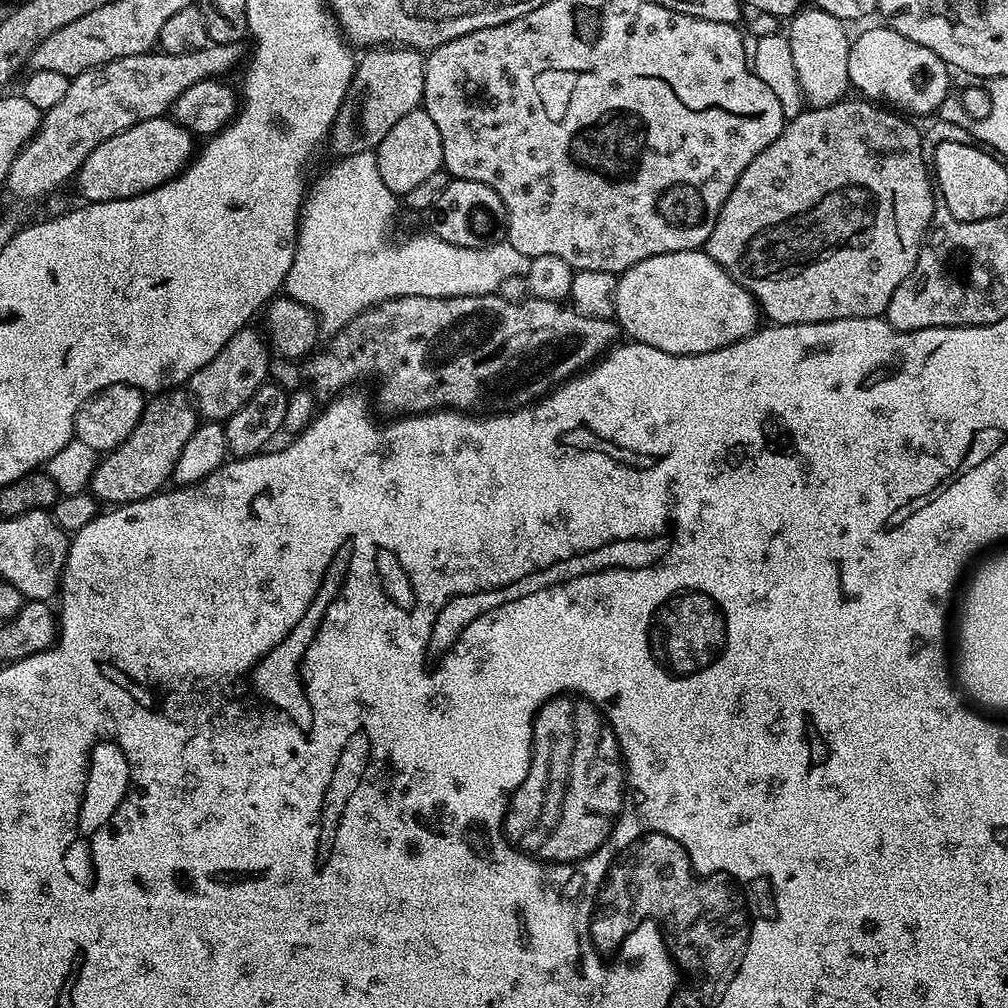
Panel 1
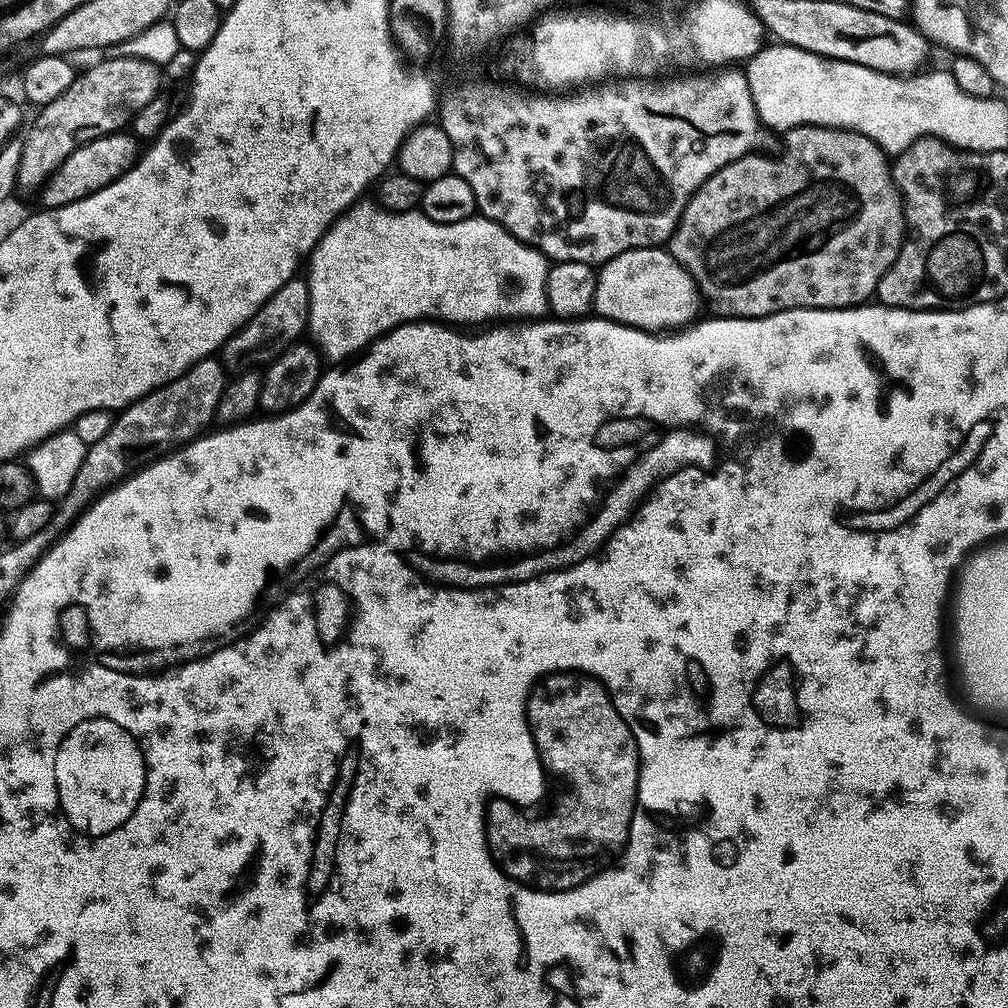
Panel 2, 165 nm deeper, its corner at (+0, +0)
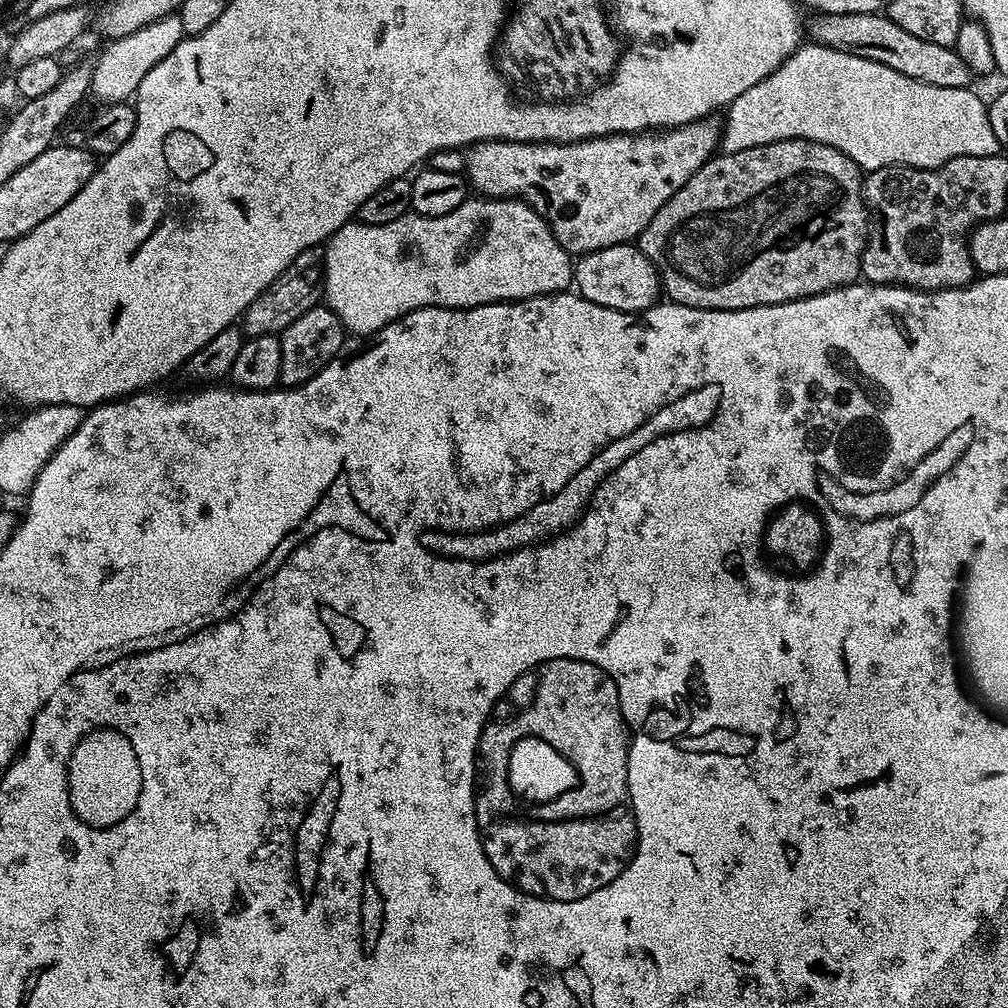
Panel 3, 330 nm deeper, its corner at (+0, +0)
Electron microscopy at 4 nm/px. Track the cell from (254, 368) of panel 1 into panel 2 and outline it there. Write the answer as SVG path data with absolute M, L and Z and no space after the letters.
M293 278L282 286L274 295L247 320L222 349L222 363L228 370L252 370L257 366L267 366L292 344L305 335L308 327L308 281Z

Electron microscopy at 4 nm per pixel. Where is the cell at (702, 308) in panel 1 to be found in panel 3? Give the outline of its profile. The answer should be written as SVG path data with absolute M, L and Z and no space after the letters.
M635 243L615 244L602 250L585 252L574 264L574 288L579 295L603 308L619 312L645 312L661 299L660 278L656 267Z

